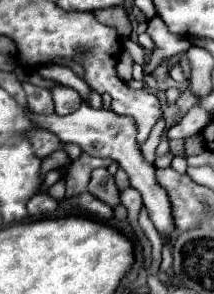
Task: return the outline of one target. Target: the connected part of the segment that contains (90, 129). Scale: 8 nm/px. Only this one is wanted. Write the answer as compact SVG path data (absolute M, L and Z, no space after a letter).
M81 102L81 106L67 114L67 116L59 116L59 114L51 114L51 116L43 116L43 114L29 114L29 118L33 120L35 126L49 130L53 134L59 136L61 142L73 142L79 144L83 152L91 154L91 156L101 156L101 158L113 158L119 162L119 166L127 172L131 186L137 188L143 196L143 206L147 206L149 210L149 218L153 220L153 224L157 226L157 230L161 232L161 236L169 242L173 242L173 212L169 206L169 198L165 194L165 190L161 190L161 186L157 186L155 180L155 166L147 164L143 160L141 148L137 146L137 128L133 124L131 118L113 114L111 110L95 110L91 108L87 102Z

